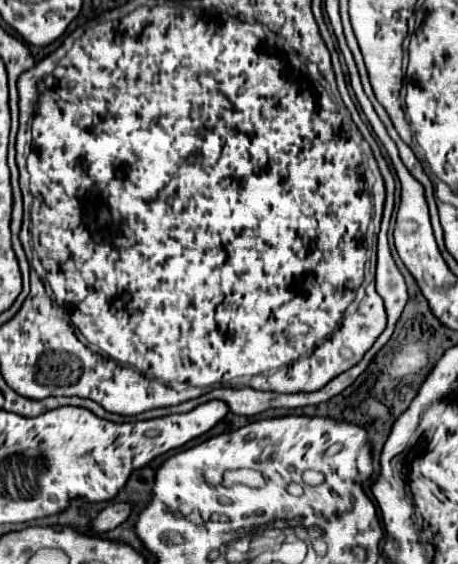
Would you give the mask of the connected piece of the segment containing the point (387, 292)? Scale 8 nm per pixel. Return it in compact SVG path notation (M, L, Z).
M346 96L346 100L344 100L344 104L346 104L346 108L352 112L352 120L356 122L356 126L360 128L360 132L364 134L364 138L366 138L366 142L370 144L370 148L372 148L372 152L374 152L374 158L376 158L376 162L378 162L378 168L380 168L380 172L382 172L382 176L384 176L384 182L386 182L386 192L388 192L388 196L386 196L386 206L384 206L384 218L382 218L382 228L380 228L380 236L378 236L377 242L377 265L376 265L376 290L380 296L382 296L382 300L384 300L384 306L386 306L386 314L388 314L388 328L386 328L386 332L382 334L382 338L376 342L378 346L382 346L390 336L392 336L392 332L394 332L394 326L396 326L396 322L398 322L398 318L400 318L400 314L402 314L402 310L404 310L404 306L406 306L406 302L408 302L408 294L406 294L406 282L404 282L404 278L402 278L402 274L400 274L400 270L396 268L396 264L394 264L394 258L392 258L392 254L390 254L390 248L388 248L388 224L390 224L390 216L392 216L392 210L394 210L394 190L396 190L396 184L394 184L394 176L392 176L392 172L390 172L390 168L388 168L388 164L386 164L386 160L382 158L382 154L380 154L380 148L378 148L378 144L376 144L376 140L374 140L374 136L372 132L370 132L370 128L362 122L362 118L360 118L360 114L358 114L358 110L356 110L356 106L354 106L354 102L352 102L352 98L350 96Z

